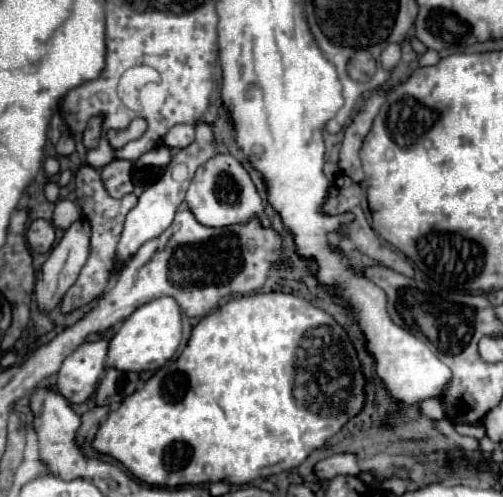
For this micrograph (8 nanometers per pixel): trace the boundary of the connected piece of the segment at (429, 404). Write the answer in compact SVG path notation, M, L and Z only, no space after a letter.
M424 399L424 401L416 403L416 409L426 419L442 419L444 417L444 409L442 409L442 403L438 399Z

